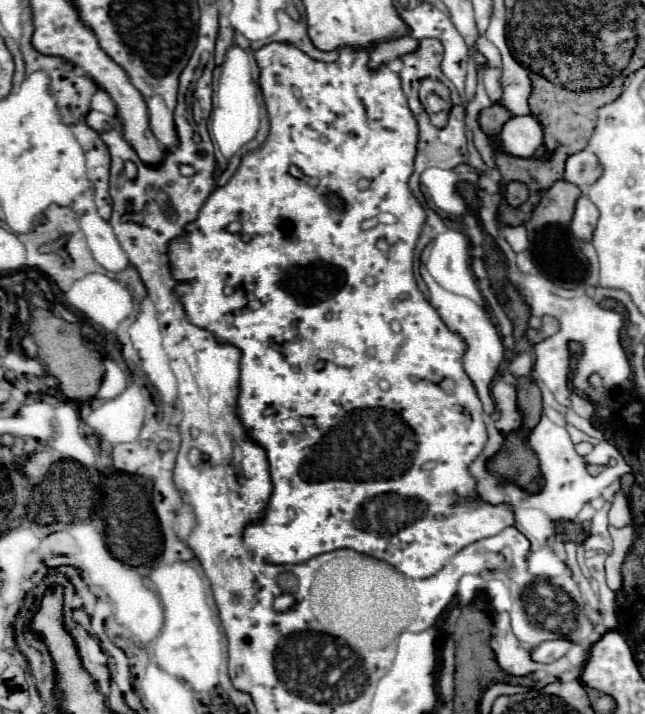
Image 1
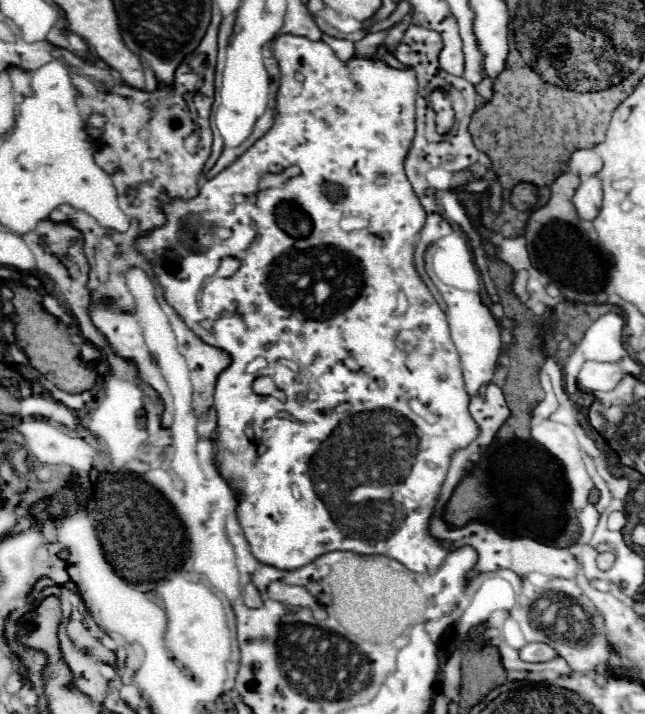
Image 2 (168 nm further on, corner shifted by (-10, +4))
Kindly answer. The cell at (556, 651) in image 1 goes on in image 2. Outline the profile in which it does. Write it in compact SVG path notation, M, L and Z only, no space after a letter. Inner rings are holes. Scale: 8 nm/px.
M534 642L534 644L526 644L522 650L520 650L520 658L524 662L548 662L556 656L556 652L548 646L548 644L540 644L540 642Z

